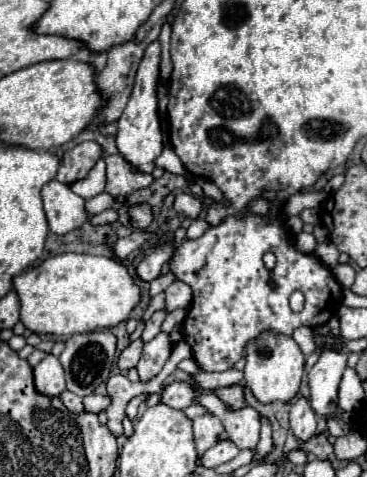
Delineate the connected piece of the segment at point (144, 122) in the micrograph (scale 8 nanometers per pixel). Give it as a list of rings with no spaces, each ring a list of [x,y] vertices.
[[[159,41],[151,43],[145,49],[145,57],[139,65],[131,99],[129,99],[123,115],[119,117],[117,137],[115,137],[119,155],[131,165],[133,171],[141,171],[141,173],[153,173],[155,159],[161,155],[161,149],[163,149],[163,135],[161,135],[161,125],[159,125],[159,117],[157,117],[157,95],[155,95],[157,77],[159,77],[159,53],[161,53]]]

